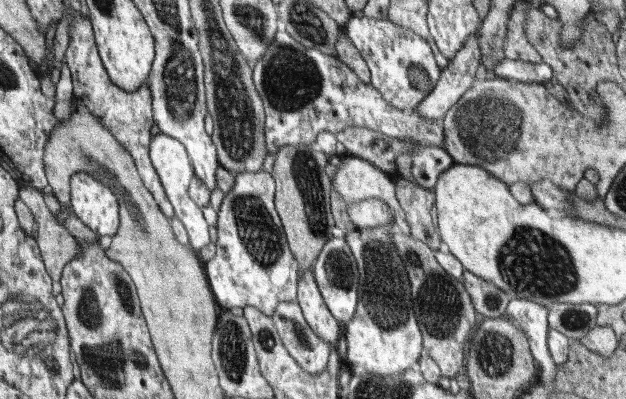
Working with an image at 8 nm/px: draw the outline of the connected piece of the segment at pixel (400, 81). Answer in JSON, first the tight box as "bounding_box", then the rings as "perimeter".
{"bounding_box":[343,16,440,111],"perimeter":[[[368,16],[352,18],[345,23],[343,31],[357,47],[360,55],[367,63],[371,71],[370,84],[382,93],[383,99],[388,104],[391,104],[392,107],[399,108],[402,111],[415,111],[416,107],[428,97],[427,95],[431,93],[434,86],[438,83],[440,67],[438,67],[435,60],[432,48],[423,36],[418,35],[415,31],[392,23],[388,18],[375,20]]]}

